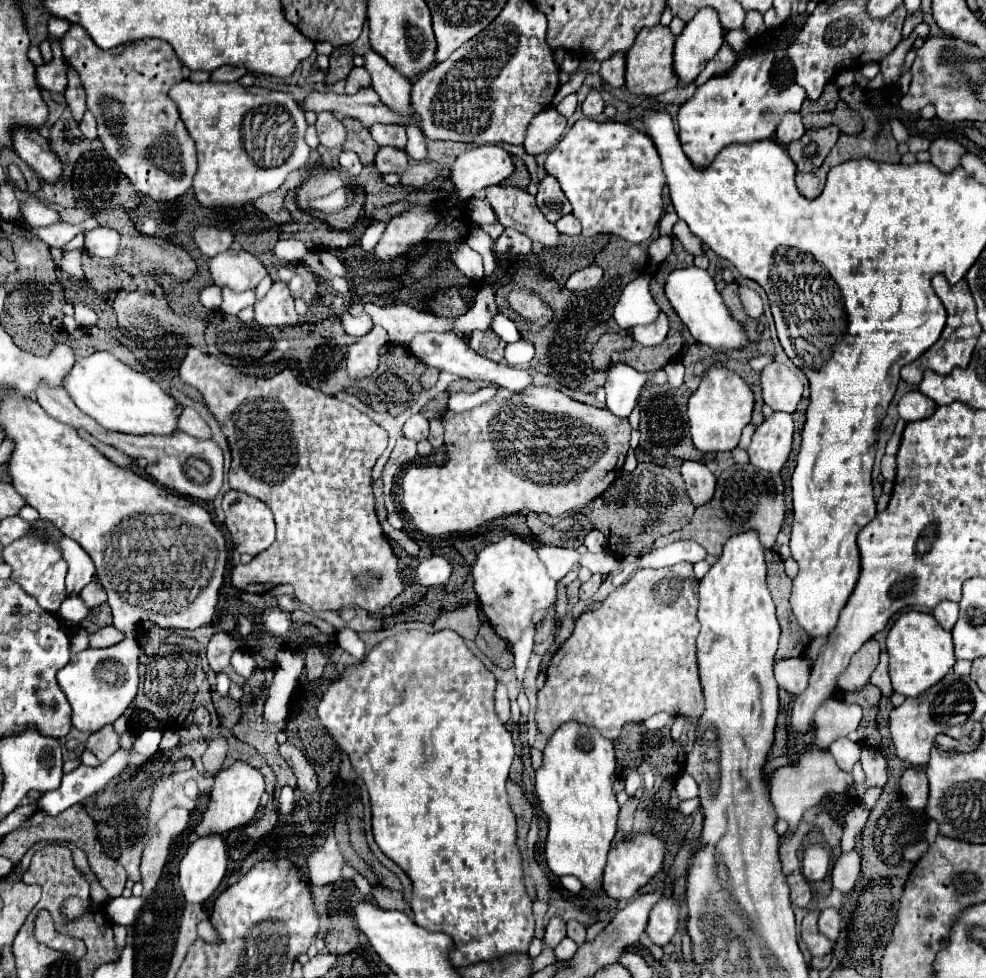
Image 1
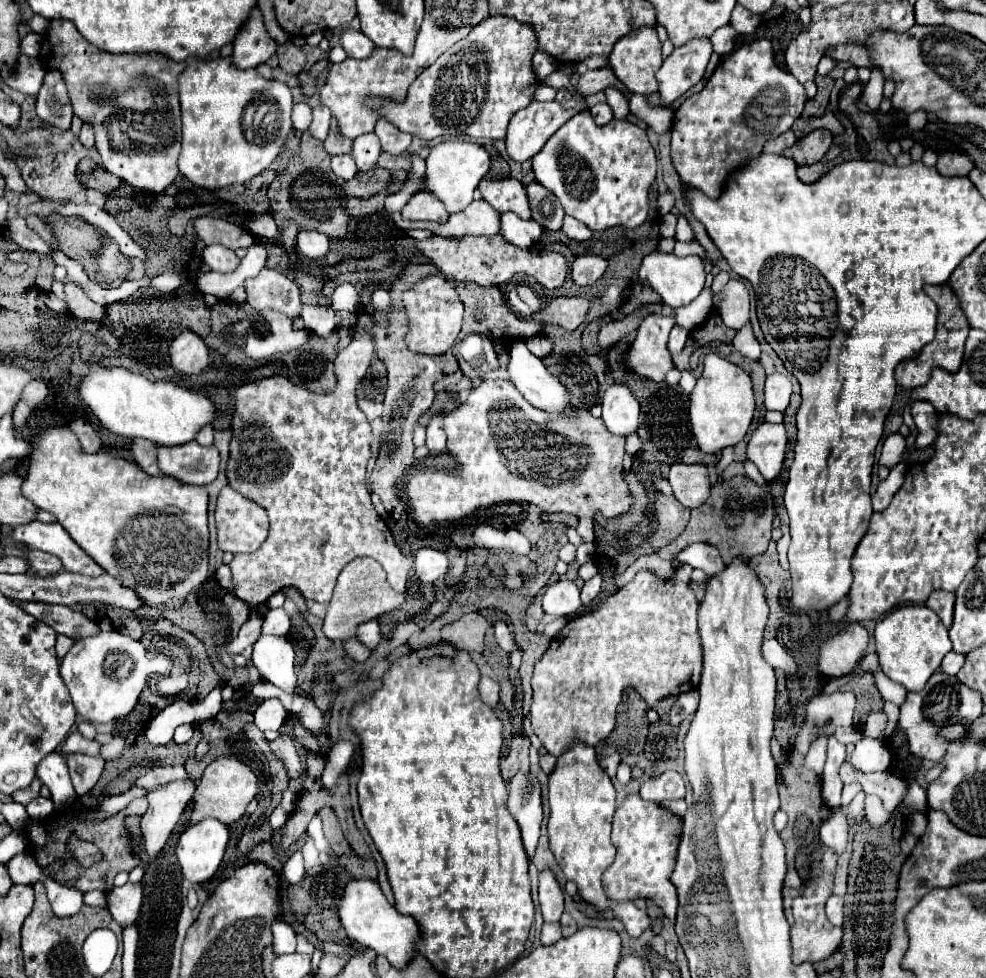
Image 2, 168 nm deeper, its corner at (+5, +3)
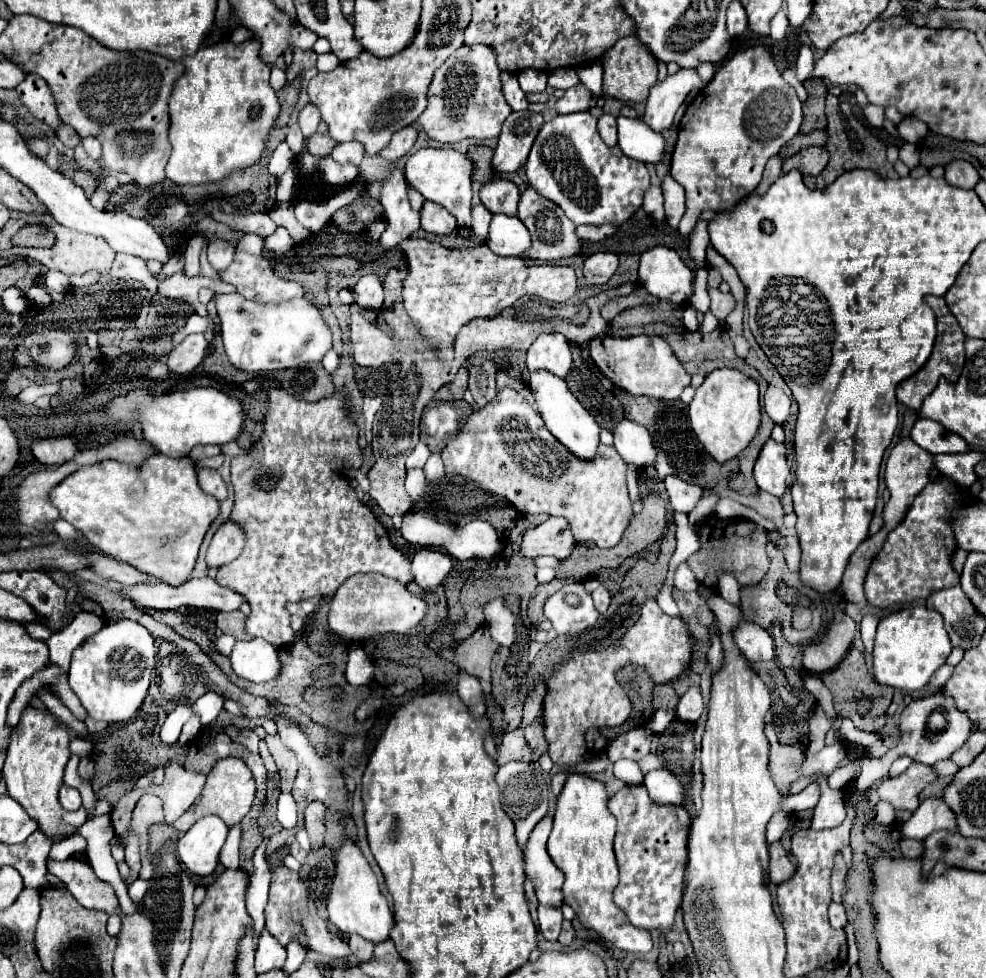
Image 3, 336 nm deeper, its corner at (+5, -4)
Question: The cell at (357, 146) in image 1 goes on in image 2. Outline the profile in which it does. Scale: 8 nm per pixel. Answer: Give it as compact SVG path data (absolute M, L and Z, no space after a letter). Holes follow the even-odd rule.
M332 119L332 133L328 133L328 141L324 141L324 147L330 155L344 155L352 151L352 139L340 133L336 119Z

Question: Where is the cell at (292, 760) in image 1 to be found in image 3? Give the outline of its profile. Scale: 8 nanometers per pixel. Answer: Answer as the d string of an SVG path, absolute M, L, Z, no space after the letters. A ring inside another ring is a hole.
M266 736L266 744L270 748L270 754L274 756L274 762L278 766L278 774L280 774L280 790L282 792L290 792L294 778L296 778L296 756L292 756L292 750L288 750L278 736Z

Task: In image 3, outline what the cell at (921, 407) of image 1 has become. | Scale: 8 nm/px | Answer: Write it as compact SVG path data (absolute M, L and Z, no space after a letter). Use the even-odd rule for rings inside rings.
M928 418L916 420L912 428L912 440L930 454L968 452L968 444L962 438L958 438L954 432L948 432L942 424L936 424Z

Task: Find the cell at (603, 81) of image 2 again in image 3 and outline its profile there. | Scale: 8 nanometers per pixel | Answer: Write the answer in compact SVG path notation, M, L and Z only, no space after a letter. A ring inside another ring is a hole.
M578 84L578 86L566 90L560 100L556 100L554 110L556 110L558 114L582 112L582 110L588 110L588 108L590 108L590 102L592 102L590 90L588 90L584 84Z

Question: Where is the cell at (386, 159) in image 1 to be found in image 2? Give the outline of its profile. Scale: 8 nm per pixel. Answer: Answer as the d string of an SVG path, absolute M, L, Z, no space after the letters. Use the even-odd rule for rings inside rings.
M374 133L364 135L360 139L354 139L352 157L354 157L360 171L368 171L374 165L378 165L380 153L382 153L382 145L380 145L380 141L378 141L378 137Z

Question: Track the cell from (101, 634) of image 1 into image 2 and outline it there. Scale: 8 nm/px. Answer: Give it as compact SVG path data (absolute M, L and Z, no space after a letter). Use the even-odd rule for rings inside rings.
M24 603L22 609L34 615L38 621L48 623L56 633L68 635L72 639L84 639L90 635L98 635L100 627L92 619L82 613L72 611L70 607L62 605L46 605L46 603Z

